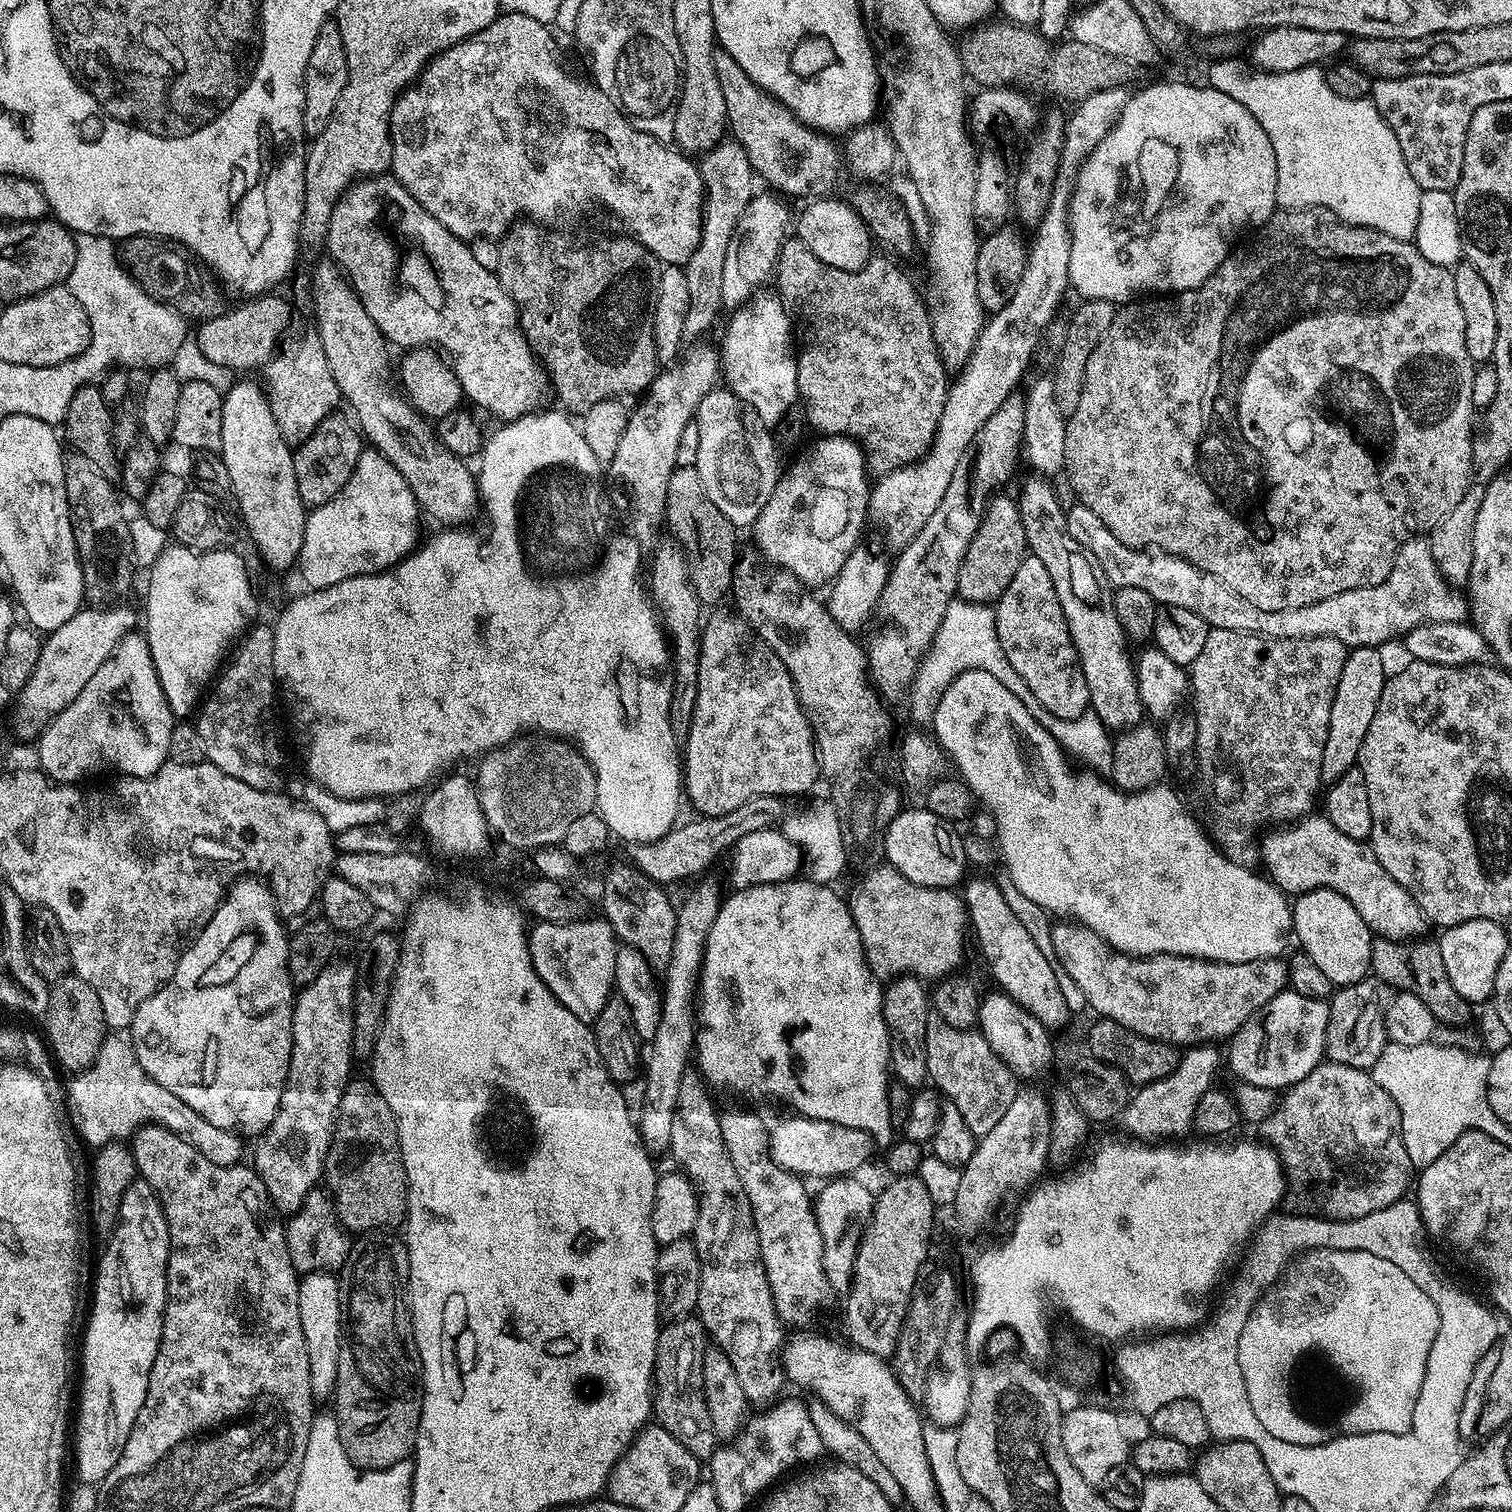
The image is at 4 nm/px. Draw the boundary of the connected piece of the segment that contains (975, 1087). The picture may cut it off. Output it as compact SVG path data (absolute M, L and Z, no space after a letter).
M934 1011L930 1012L926 1023L926 1066L928 1080L944 1091L943 1099L947 1103L958 1106L962 1122L977 1138L994 1130L1018 1091L1016 1073L994 1050L990 1050L990 1042L986 1042L983 1032L950 1026L950 1022Z

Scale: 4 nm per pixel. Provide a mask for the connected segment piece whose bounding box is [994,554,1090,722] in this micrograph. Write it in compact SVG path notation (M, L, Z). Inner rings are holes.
M1031 554L1025 556L1022 566L1018 566L1018 574L1014 574L1014 579L1010 581L1010 586L1006 586L1006 590L1002 594L1002 598L996 601L994 607L996 609L998 642L1002 646L1002 650L1006 654L1006 658L1010 662L1010 666L1014 666L1014 670L1018 674L1018 678L1022 678L1022 682L1026 682L1028 691L1034 694L1037 705L1039 705L1041 709L1044 707L1046 711L1053 712L1053 714L1060 719L1060 722L1075 722L1078 717L1085 715L1090 708L1088 703L1088 691L1086 690L1086 678L1082 678L1082 670L1080 669L1080 663L1078 662L1078 654L1072 645L1068 623L1062 614L1062 606L1058 602L1058 594L1054 594L1054 582L1050 578L1050 574L1046 570L1046 566L1042 566L1042 562L1037 558L1037 556L1033 556Z

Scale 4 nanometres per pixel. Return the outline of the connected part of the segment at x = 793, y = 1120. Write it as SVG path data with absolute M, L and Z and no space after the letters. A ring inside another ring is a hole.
M799 1114L789 1115L789 1120L780 1120L771 1125L768 1133L768 1155L782 1170L801 1178L851 1177L874 1153L872 1136L850 1126L838 1126L825 1120L810 1120Z

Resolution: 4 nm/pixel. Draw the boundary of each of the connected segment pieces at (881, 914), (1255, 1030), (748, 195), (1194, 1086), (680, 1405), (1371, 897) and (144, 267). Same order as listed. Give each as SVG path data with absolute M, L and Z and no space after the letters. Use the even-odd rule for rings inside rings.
M883 866L884 868L876 868L873 872L868 872L856 885L852 888L852 893L847 893L846 899L848 902L848 909L850 914L854 918L856 923L856 929L858 934L862 938L862 950L864 951L864 957L866 962L870 966L872 975L876 977L877 980L881 982L889 982L896 977L902 975L914 976L920 981L929 982L939 982L946 976L951 976L957 971L956 968L965 963L966 953L964 954L964 939L969 939L970 936L970 919L968 917L968 907L964 905L964 897L959 891L953 890L951 888L931 888L930 886L918 886L918 882L910 882L910 878L906 878L902 875L899 870L891 866Z
M1285 990L1279 992L1266 1006L1262 1006L1248 1017L1248 1021L1230 1038L1226 1048L1226 1064L1232 1067L1237 1081L1250 1086L1262 1086L1273 1090L1287 1090L1292 1085L1302 1082L1310 1070L1314 1070L1325 1059L1324 1043L1326 1042L1326 1026L1328 1025L1328 1000L1302 998L1302 994Z
M725 138L715 144L709 152L699 157L698 167L704 183L704 221L700 224L698 246L683 265L686 283L690 290L690 310L686 310L686 326L682 326L685 341L696 342L712 328L716 315L722 312L722 266L726 263L726 246L730 246L730 234L746 210L754 195L752 180L754 173L746 158L746 150L740 143Z
M1211 1043L1197 1044L1189 1047L1180 1057L1176 1068L1166 1078L1158 1078L1158 1082L1150 1082L1139 1089L1140 1092L1131 1097L1122 1113L1124 1128L1129 1137L1141 1142L1156 1142L1161 1138L1180 1138L1184 1131L1192 1128L1192 1119L1198 1110L1198 1102L1202 1102L1202 1094L1217 1083L1216 1075L1222 1068L1222 1052Z
M699 1319L665 1323L661 1327L660 1337L656 1339L656 1357L652 1366L652 1410L655 1423L666 1429L675 1440L682 1442L682 1446L690 1450L694 1459L701 1462L711 1461L712 1453L718 1447L718 1437L712 1425L710 1410L706 1406L702 1382L705 1347L706 1333Z
M1309 814L1302 820L1281 827L1279 830L1269 831L1268 834L1269 836L1264 841L1263 839L1259 841L1258 856L1262 864L1264 860L1265 869L1263 868L1263 871L1268 879L1281 892L1299 894L1315 888L1329 888L1342 894L1342 898L1346 898L1350 902L1350 906L1354 906L1354 910L1358 910L1358 914L1362 914L1362 922L1366 922L1368 929L1377 937L1411 940L1425 935L1426 921L1418 902L1414 902L1411 894L1402 886L1398 886L1398 882L1394 882L1394 878L1390 878L1390 874L1386 874L1386 870L1380 865L1378 858L1372 853L1372 849L1367 843L1354 838L1346 838L1346 834L1342 834L1342 830L1338 830L1338 826L1334 826L1334 822L1330 822L1327 816Z
M132 236L119 245L118 255L125 272L143 292L150 294L150 298L154 298L159 304L173 308L178 315L189 322L213 320L215 316L222 315L229 307L230 301L224 297L225 289L218 286L215 275L201 264L183 244L178 244L175 240L165 240L158 236Z

